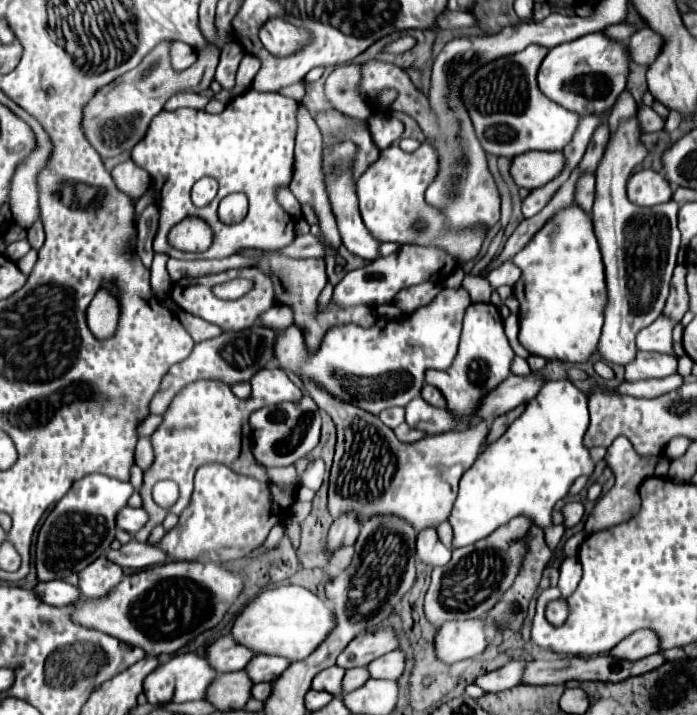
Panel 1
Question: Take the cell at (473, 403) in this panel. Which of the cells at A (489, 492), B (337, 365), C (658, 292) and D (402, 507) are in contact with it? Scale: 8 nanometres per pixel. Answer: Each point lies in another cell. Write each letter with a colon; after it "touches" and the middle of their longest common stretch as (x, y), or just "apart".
A: apart
B: touches (457, 349)
C: apart
D: touches (464, 428)

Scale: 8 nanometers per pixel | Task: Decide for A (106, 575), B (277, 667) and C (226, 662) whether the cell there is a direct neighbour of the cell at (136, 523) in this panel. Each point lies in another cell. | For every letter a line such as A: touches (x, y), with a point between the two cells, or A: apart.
A: apart
B: apart
C: apart

